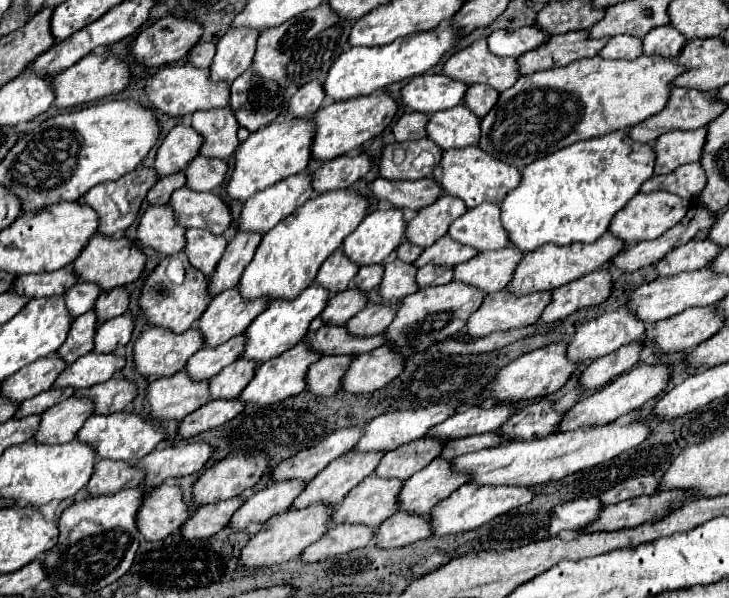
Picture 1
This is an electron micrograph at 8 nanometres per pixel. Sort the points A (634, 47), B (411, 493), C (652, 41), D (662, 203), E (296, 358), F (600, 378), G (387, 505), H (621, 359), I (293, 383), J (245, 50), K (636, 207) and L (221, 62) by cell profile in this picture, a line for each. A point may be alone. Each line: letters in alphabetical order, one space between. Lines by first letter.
A
B
C
D K
E I
F H
G
J L

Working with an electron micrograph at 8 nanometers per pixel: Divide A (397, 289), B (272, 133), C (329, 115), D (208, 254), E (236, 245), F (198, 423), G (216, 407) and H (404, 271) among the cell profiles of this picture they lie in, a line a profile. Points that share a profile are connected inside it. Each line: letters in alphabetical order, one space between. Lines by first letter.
A H
B
C
D
E
F G

